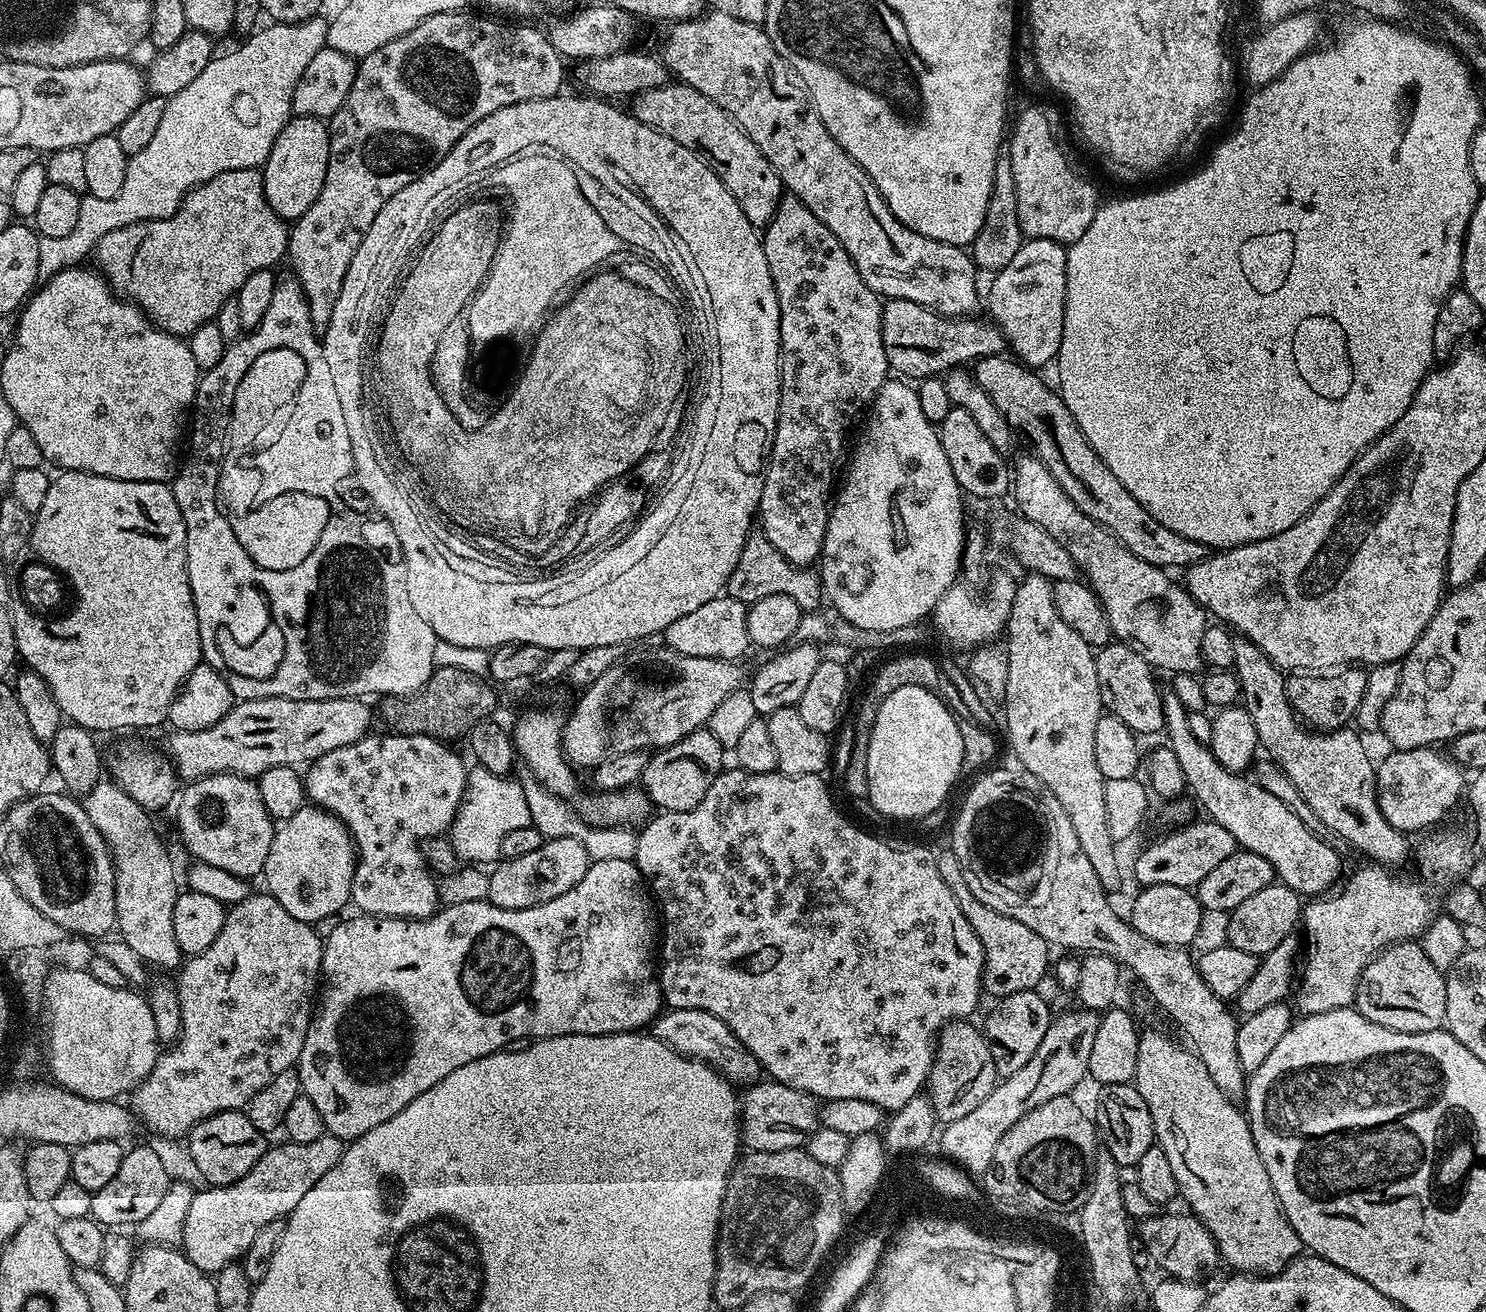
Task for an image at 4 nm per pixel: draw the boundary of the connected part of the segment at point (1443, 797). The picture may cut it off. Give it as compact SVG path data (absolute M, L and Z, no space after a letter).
M1429 746L1426 748L1401 748L1399 750L1392 750L1389 751L1389 756L1385 758L1384 761L1377 763L1375 765L1374 771L1376 774L1376 805L1379 806L1379 808L1382 810L1382 818L1386 818L1386 822L1390 826L1394 826L1396 829L1398 829L1400 832L1405 834L1413 834L1412 832L1420 832L1423 830L1423 828L1431 829L1433 826L1431 824L1436 824L1439 822L1440 819L1443 818L1444 815L1447 814L1448 811L1451 810L1452 807L1455 806L1456 803L1461 803L1462 800L1462 793L1465 791L1466 788L1466 776L1465 773L1462 771L1459 764L1456 763L1455 760L1449 758L1447 755L1444 756L1437 750L1435 747Z

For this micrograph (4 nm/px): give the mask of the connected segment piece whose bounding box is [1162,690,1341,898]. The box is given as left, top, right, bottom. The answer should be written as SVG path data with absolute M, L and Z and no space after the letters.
M1171 690L1163 693L1162 710L1164 732L1168 736L1166 744L1178 758L1187 791L1192 791L1197 802L1208 811L1205 812L1207 819L1230 830L1243 851L1266 858L1276 872L1276 880L1290 886L1290 890L1302 898L1316 898L1327 893L1341 879L1340 852L1318 838L1318 834L1306 830L1302 818L1298 818L1298 814L1294 814L1286 802L1274 798L1270 790L1262 790L1255 779L1226 770L1222 762L1214 758L1211 748L1194 738L1194 730L1190 730L1188 721L1189 711L1178 700L1176 693Z

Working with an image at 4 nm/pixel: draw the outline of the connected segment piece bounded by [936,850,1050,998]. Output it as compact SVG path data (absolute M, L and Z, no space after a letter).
M944 850L936 856L936 865L938 874L942 874L942 882L950 886L950 894L958 902L962 914L966 914L966 922L974 926L974 934L978 934L978 942L982 942L984 951L984 978L982 988L985 993L988 992L995 998L1003 998L1010 994L1019 992L1031 992L1039 989L1040 979L1044 975L1049 975L1050 962L1048 966L1048 952L1050 946L1030 926L1022 926L1014 918L986 906L986 902L978 902L970 890L970 886L964 881L964 873L960 871L958 858L950 850Z

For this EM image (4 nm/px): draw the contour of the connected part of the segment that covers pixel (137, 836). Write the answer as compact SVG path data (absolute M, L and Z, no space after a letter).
M101 778L89 792L83 793L86 818L94 822L98 834L108 844L112 865L116 867L114 906L119 939L133 948L144 963L156 968L179 969L182 953L174 938L174 902L178 895L176 868L162 837L152 825L149 809L138 806L115 780Z

